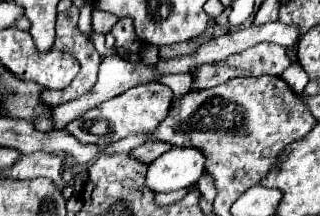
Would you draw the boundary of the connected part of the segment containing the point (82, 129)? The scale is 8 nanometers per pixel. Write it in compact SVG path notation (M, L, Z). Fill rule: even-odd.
M143 83L131 87L123 95L117 95L105 103L101 103L95 111L85 113L81 119L69 123L67 131L81 143L95 143L95 145L109 145L115 143L131 133L153 133L157 125L167 117L169 105L173 99L173 91L161 83Z

